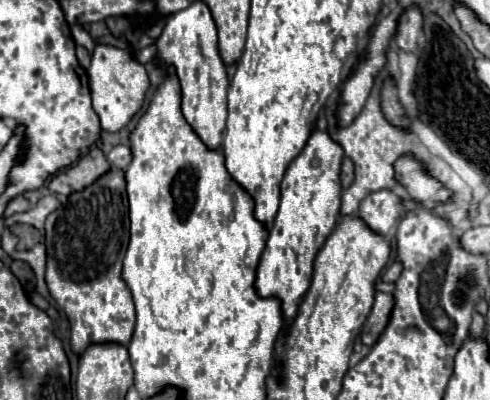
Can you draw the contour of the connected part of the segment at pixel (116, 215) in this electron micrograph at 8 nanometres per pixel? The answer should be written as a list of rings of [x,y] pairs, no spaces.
[[[115,168],[101,176],[83,192],[69,196],[45,222],[47,230],[47,286],[51,298],[67,314],[71,324],[71,350],[81,356],[89,344],[123,344],[127,346],[135,328],[135,306],[131,292],[121,278],[121,264],[129,244],[129,202],[125,176]]]

